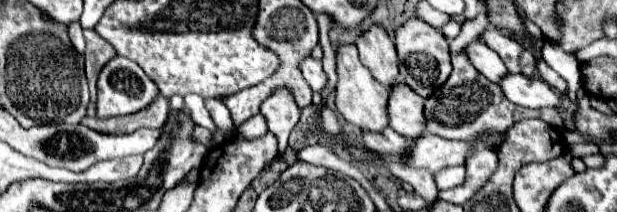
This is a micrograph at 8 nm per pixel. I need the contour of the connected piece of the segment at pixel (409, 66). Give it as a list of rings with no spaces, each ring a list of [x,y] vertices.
[[[415,17],[407,19],[395,31],[395,45],[397,45],[397,55],[399,55],[399,73],[415,93],[419,93],[421,97],[429,97],[439,85],[445,83],[445,79],[451,73],[449,43],[435,27]]]

